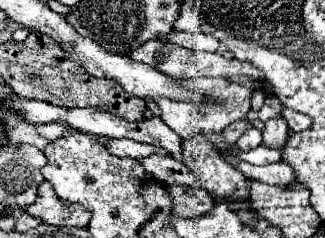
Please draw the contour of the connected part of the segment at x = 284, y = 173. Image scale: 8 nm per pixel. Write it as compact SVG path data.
M226 153L224 159L234 165L238 171L242 171L248 179L256 179L256 181L262 181L262 183L268 183L268 185L290 185L296 181L296 175L294 175L294 169L288 169L286 163L278 161L278 163L270 163L270 165L264 165L264 167L256 167L252 163L244 163L240 157L232 155L232 153Z

